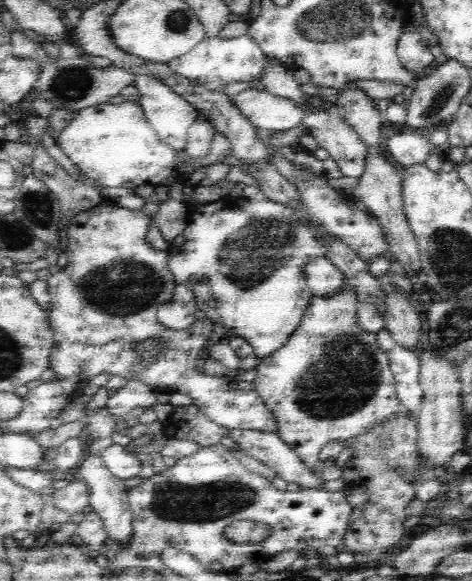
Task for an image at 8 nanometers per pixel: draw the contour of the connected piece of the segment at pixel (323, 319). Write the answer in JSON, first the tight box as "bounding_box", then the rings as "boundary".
{"bounding_box":[254,286,400,473],"boundary":[[[350,286],[346,292],[334,297],[313,296],[310,308],[290,339],[276,353],[262,359],[256,367],[254,390],[274,414],[275,432],[312,473],[316,473],[316,467],[321,465],[319,451],[324,444],[332,440],[347,440],[374,422],[399,411],[400,402],[387,353],[378,348],[376,334],[358,328],[356,299],[356,292]]]}

